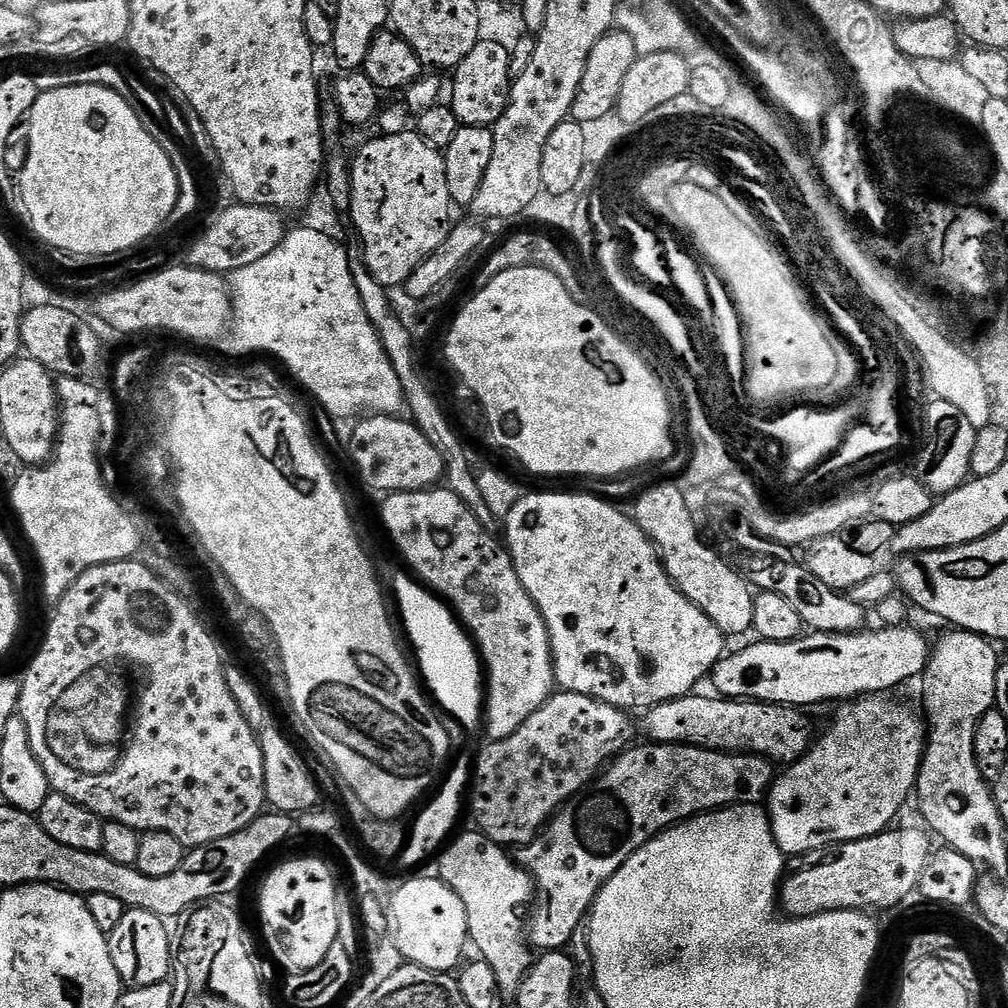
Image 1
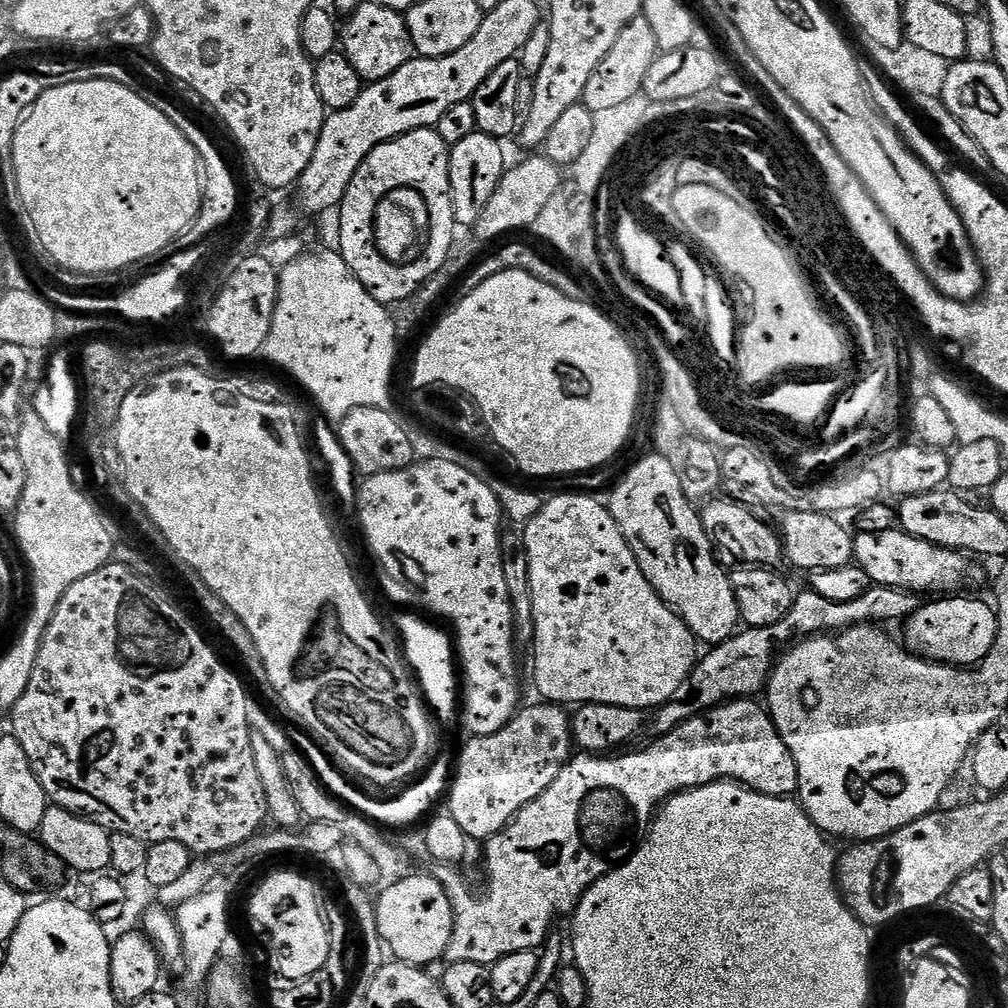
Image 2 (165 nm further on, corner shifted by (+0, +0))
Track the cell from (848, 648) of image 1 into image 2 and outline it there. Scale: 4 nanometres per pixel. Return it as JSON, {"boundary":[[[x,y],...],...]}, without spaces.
{"boundary":[[[948,594],[942,600],[921,603],[912,616],[903,621],[903,643],[908,650],[937,664],[951,664],[957,668],[971,668],[984,661],[994,646],[996,609],[986,599],[975,600],[972,594]]]}

